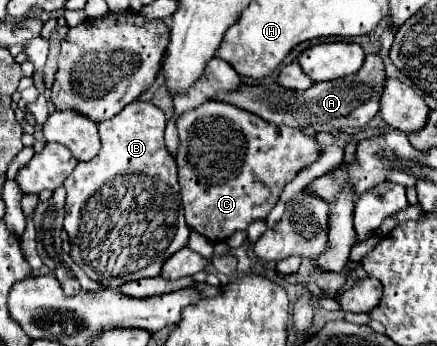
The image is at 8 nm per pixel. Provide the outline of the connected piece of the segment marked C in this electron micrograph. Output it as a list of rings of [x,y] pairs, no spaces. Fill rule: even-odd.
[[[207,101],[177,119],[179,131],[179,185],[187,225],[211,243],[225,241],[249,223],[265,219],[279,201],[283,187],[321,155],[315,137],[287,125],[271,125],[235,105]],[[205,137],[223,137],[217,145],[205,145]],[[223,145],[223,149],[219,149]]]

